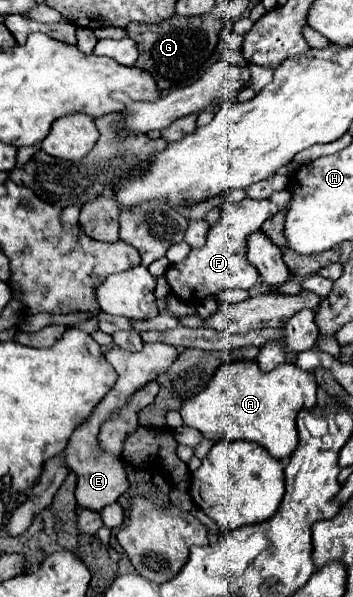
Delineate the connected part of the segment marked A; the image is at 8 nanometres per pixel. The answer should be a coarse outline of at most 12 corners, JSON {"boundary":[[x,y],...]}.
{"boundary":[[282,363],[222,365],[184,401],[184,425],[212,441],[298,447],[316,407],[312,373]]}

